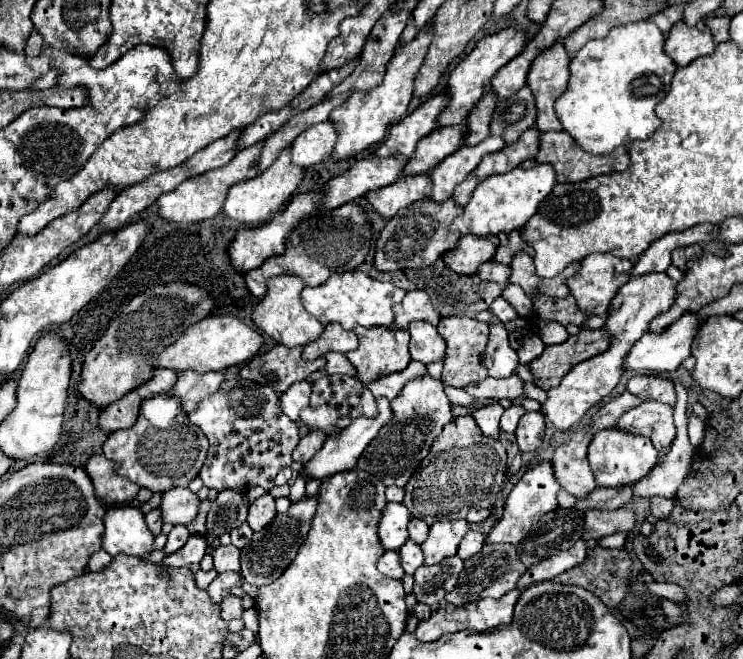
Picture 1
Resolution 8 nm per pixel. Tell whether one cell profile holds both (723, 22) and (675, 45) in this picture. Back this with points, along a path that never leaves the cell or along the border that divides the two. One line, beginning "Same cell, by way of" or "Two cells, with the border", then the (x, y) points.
Two cells, with the border (704, 20), (705, 25), (708, 25), (709, 29), (711, 29), (711, 31), (713, 32), (713, 37), (716, 44)

